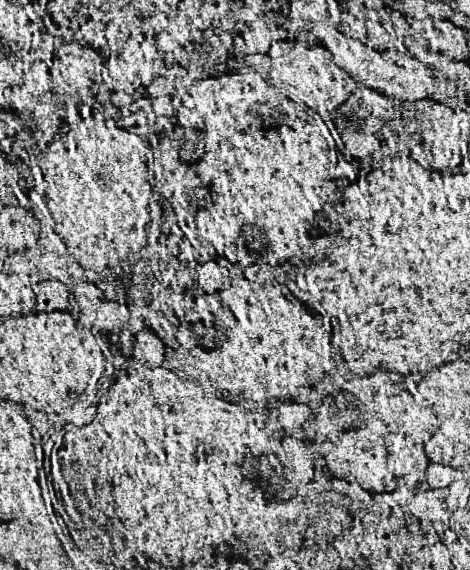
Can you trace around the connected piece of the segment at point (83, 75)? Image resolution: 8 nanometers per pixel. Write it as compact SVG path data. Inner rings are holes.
M65 43L53 55L51 77L59 95L83 93L97 73L101 55L97 49L79 43Z

